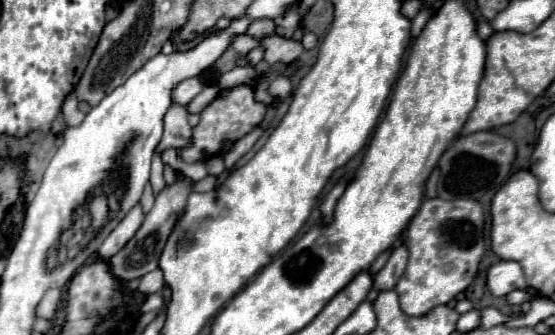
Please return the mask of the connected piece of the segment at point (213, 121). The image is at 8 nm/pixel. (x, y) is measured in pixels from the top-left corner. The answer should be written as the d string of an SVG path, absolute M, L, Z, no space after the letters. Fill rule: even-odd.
M241 84L241 86L233 86L227 90L221 90L215 100L203 108L203 112L199 114L201 120L199 124L193 128L193 138L191 144L179 150L179 156L185 162L199 162L211 156L221 154L223 144L231 142L235 144L237 140L241 140L245 134L249 134L257 124L263 122L267 112L267 106L263 102L255 100L255 86L251 84Z

